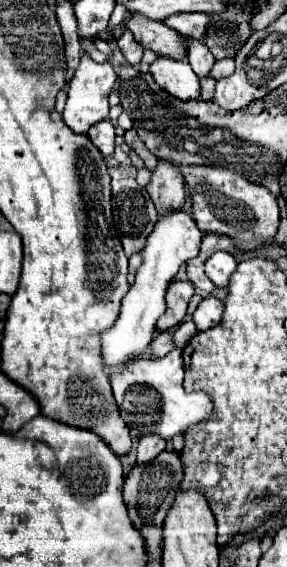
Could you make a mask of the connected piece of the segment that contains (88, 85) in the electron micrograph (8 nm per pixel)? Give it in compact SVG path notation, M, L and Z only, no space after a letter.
M83 55L81 63L75 71L75 79L69 83L69 91L67 91L69 97L67 97L67 105L63 111L63 121L67 123L67 127L71 127L79 135L85 135L89 131L89 127L107 119L107 115L109 115L107 97L109 97L109 91L113 89L115 81L117 81L117 75L109 63L95 63L89 55Z

